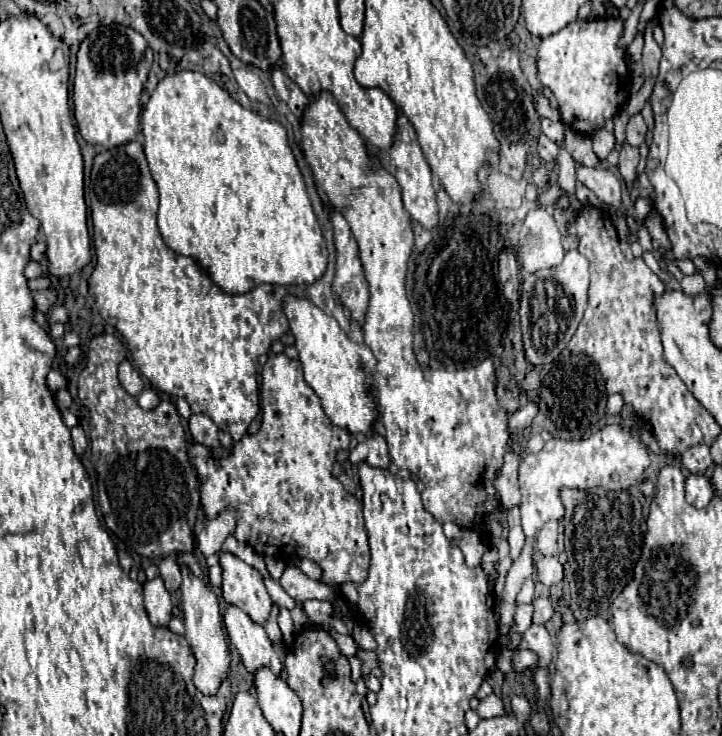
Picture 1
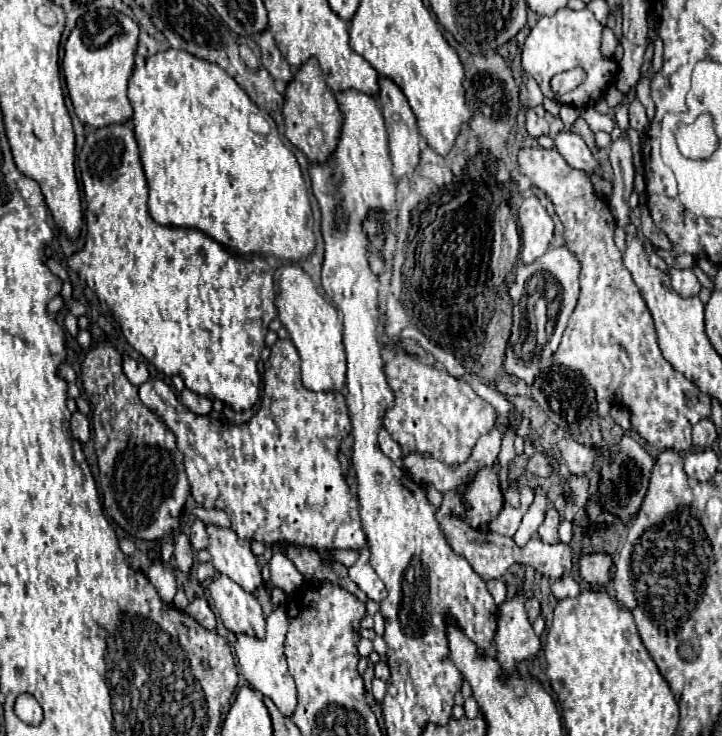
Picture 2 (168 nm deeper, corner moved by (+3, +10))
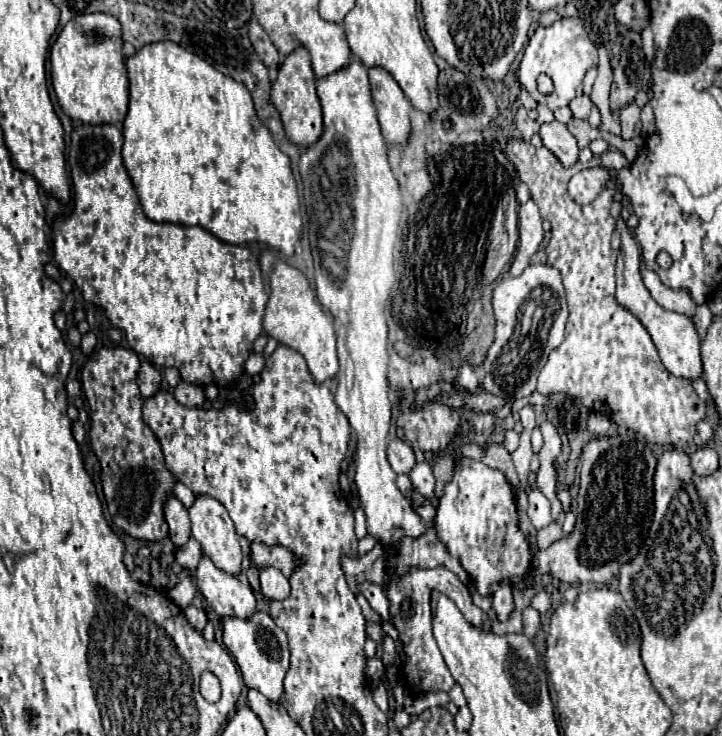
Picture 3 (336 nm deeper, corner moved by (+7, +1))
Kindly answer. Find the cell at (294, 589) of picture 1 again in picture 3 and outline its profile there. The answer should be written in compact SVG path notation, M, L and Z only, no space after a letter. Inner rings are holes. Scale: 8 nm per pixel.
M266 567L260 571L260 589L268 599L286 599L290 595L290 583L276 567Z

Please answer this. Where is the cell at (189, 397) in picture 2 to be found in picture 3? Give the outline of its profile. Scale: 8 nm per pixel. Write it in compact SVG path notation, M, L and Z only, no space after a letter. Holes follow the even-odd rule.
M180 381L176 385L176 389L174 389L174 397L176 397L178 403L182 403L186 407L202 407L202 403L204 403L204 389L200 385Z

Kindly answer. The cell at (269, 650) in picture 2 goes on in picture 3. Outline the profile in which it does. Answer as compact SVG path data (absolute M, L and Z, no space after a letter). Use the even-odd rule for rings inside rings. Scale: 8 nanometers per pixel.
M256 611L248 619L236 619L228 617L222 621L222 641L228 647L228 651L234 655L246 687L258 689L262 695L266 695L270 701L278 701L284 693L284 675L288 671L288 641L286 633L272 621L272 617L264 611Z

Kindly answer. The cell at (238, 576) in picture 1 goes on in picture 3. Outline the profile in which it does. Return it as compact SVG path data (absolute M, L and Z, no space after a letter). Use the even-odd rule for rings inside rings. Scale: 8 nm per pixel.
M196 495L192 507L190 507L190 521L192 521L192 537L202 545L204 555L212 559L212 563L230 573L230 575L240 575L242 571L242 549L238 543L238 533L234 529L234 523L226 511L226 507L212 499L210 495Z

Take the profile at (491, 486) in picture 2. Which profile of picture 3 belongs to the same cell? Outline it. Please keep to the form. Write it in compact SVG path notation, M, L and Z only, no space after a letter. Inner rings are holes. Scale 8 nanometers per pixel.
M460 459L438 501L434 529L438 539L448 547L448 553L460 559L480 595L492 595L500 583L518 589L526 587L534 553L520 529L514 487L500 469L492 469L474 459Z

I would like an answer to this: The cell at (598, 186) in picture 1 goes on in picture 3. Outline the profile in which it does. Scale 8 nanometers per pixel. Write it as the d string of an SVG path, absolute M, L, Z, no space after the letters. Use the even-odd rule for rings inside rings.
M560 121L544 123L540 127L540 137L544 145L560 159L564 167L572 167L578 161L578 145L574 135L568 131L568 127Z

